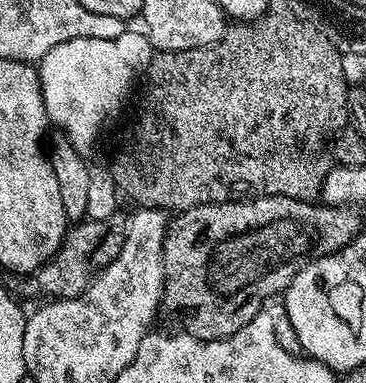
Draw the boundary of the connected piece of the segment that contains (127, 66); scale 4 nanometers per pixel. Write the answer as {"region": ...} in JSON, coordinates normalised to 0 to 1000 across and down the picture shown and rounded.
{"region":[[[339,76],[331,97],[268,102],[202,102],[161,112],[134,128],[101,164],[101,235],[117,261],[117,279],[128,287],[128,308],[142,324],[153,321],[175,342],[180,371],[199,376],[230,410],[246,407],[246,394],[260,384],[260,360],[270,352],[270,329],[292,300],[301,279],[325,279],[358,214],[383,204],[385,188],[413,162],[418,125],[399,89],[380,91],[358,76]]]}

